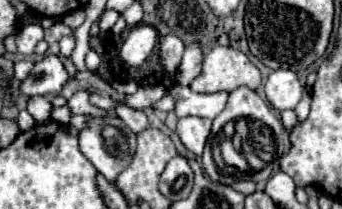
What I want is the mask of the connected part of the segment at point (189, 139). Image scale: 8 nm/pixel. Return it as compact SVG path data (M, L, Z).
M188 116L188 118L180 118L178 120L178 136L182 140L182 144L196 156L202 156L204 144L210 136L210 126L212 120L208 118L198 118L198 116Z

